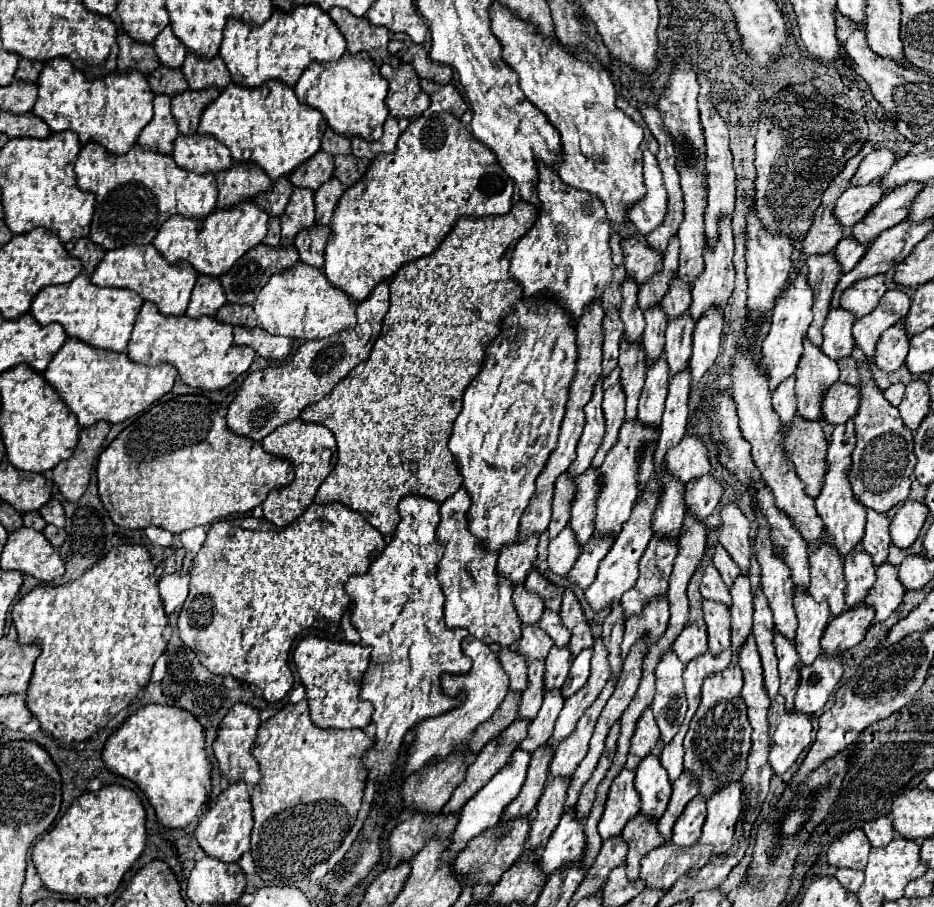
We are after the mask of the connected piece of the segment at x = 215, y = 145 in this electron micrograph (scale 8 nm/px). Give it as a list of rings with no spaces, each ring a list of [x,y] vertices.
[[[200,133],[178,135],[172,157],[180,167],[196,173],[218,173],[232,165],[232,155],[228,155],[228,149],[218,139]]]

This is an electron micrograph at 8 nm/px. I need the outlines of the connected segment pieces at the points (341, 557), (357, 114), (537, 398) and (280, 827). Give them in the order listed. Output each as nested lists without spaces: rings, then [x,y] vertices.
[[[312,503],[298,519],[294,519],[290,525],[286,527],[276,527],[274,523],[268,523],[266,519],[258,519],[258,517],[242,517],[242,519],[226,519],[226,521],[216,521],[212,523],[212,527],[208,529],[208,537],[206,537],[206,543],[202,545],[202,549],[196,553],[194,557],[194,565],[192,565],[192,579],[190,579],[190,595],[180,611],[180,617],[178,617],[178,629],[180,629],[180,639],[192,649],[196,651],[200,663],[204,663],[204,667],[208,667],[208,671],[216,673],[216,675],[232,675],[240,681],[246,681],[246,683],[254,683],[256,687],[262,689],[264,693],[264,699],[274,703],[274,701],[280,701],[292,687],[294,683],[294,675],[290,671],[290,665],[288,665],[288,653],[290,653],[290,647],[294,643],[294,639],[306,631],[306,629],[324,629],[328,627],[330,631],[334,627],[338,627],[342,615],[348,611],[348,607],[352,605],[352,599],[348,597],[348,593],[344,591],[344,583],[350,575],[360,575],[360,573],[366,573],[368,571],[368,565],[370,561],[380,555],[380,551],[386,547],[386,541],[382,537],[382,533],[372,527],[368,521],[364,521],[364,517],[358,513],[358,511],[352,511],[350,507],[342,505],[342,503],[324,503],[324,505],[318,505],[318,503]]]
[[[364,51],[360,55],[344,53],[332,63],[312,63],[300,77],[300,83],[296,83],[294,91],[302,103],[316,107],[336,133],[348,137],[358,135],[368,141],[382,137],[382,125],[388,117],[388,107],[384,103],[388,83],[382,79],[376,63],[372,63],[372,57],[364,55]]]
[[[518,301],[514,313],[504,319],[500,335],[488,345],[480,373],[464,391],[464,405],[454,421],[448,447],[472,499],[468,509],[468,531],[482,539],[480,547],[484,547],[484,551],[498,553],[518,539],[522,511],[528,507],[536,489],[536,479],[556,447],[560,421],[568,401],[568,383],[576,373],[576,331],[568,319],[564,309],[552,301]]]
[[[302,699],[300,703],[292,705],[284,705],[280,711],[276,711],[274,717],[270,717],[268,721],[264,721],[258,729],[258,739],[252,747],[252,755],[256,757],[256,761],[260,763],[260,771],[262,771],[262,779],[260,783],[256,783],[252,787],[252,793],[250,793],[250,801],[252,801],[252,809],[254,809],[254,829],[252,829],[252,857],[254,857],[254,865],[256,865],[256,873],[260,879],[264,879],[266,883],[270,885],[296,885],[300,879],[306,879],[312,869],[326,861],[332,854],[332,851],[336,851],[336,847],[340,847],[340,843],[344,841],[344,837],[348,835],[348,831],[352,829],[352,825],[356,823],[356,815],[360,811],[360,805],[362,805],[362,797],[364,797],[364,789],[366,789],[366,777],[368,777],[368,771],[364,771],[364,755],[372,749],[372,741],[374,737],[368,737],[364,733],[364,729],[322,729],[322,727],[316,727],[312,721],[310,721],[310,715],[308,715],[308,703],[306,699]]]

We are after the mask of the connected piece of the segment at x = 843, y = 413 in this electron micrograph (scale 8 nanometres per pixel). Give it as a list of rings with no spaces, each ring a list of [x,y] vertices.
[[[838,381],[824,395],[822,417],[824,421],[838,425],[852,419],[858,411],[858,405],[860,405],[860,389]]]

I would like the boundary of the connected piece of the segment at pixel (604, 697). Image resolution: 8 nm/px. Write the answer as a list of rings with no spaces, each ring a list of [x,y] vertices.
[[[612,677],[602,693],[598,695],[598,699],[586,709],[586,713],[580,717],[580,723],[576,725],[574,733],[564,739],[556,749],[554,749],[554,757],[550,761],[548,767],[548,777],[562,777],[562,779],[570,779],[578,767],[578,763],[586,757],[588,753],[588,739],[592,737],[594,725],[598,721],[598,715],[602,711],[602,707],[606,705],[606,701],[610,699],[612,691],[616,687],[616,679]]]

